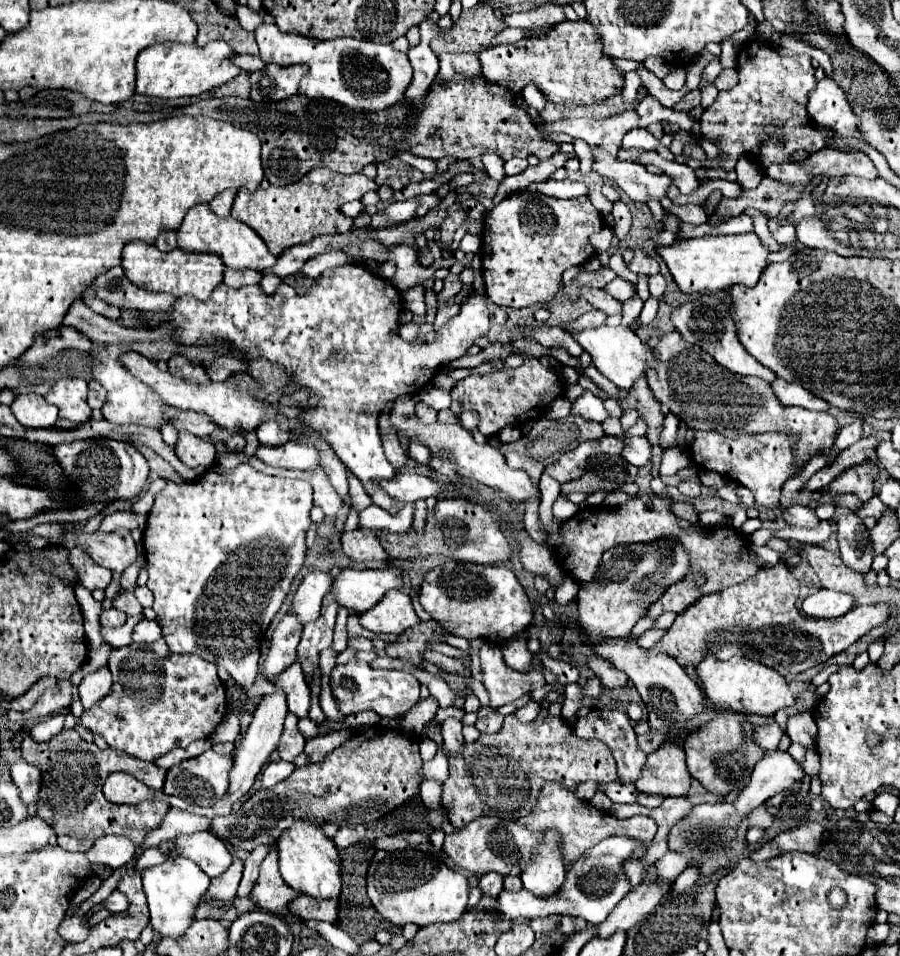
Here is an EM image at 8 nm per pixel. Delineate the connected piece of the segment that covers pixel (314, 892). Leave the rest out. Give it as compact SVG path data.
M295 820L277 840L279 870L289 886L313 898L337 898L341 892L341 860L331 838L327 838L319 824L309 820Z

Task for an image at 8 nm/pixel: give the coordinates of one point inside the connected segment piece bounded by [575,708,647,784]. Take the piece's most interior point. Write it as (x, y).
(613, 727)

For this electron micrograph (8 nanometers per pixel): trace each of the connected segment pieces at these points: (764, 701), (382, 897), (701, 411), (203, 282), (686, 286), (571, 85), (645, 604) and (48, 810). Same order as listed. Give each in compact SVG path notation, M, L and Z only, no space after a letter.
M707 654L703 662L697 664L697 674L703 680L703 692L707 694L711 704L719 708L745 710L749 714L773 716L777 710L789 708L795 704L791 688L779 672L745 656L733 656L729 660L719 660L713 654Z
M417 848L397 852L377 850L367 872L367 894L385 920L399 926L409 922L429 926L437 922L455 922L467 910L469 880L443 864L443 860Z
M677 330L663 334L659 344L653 348L653 354L657 358L657 366L647 370L647 382L655 398L693 430L717 430L729 438L773 430L791 432L797 436L797 456L801 456L801 464L807 464L809 456L829 448L837 438L837 418L827 412L783 406L773 396L771 384L729 372L707 352L685 342Z
M133 240L123 248L123 262L121 262L125 276L151 292L167 292L173 296L191 294L199 300L207 300L213 288L223 280L225 264L217 254L197 254L197 252L183 252L175 248L171 252L161 252L155 244L147 244L143 240Z
M755 232L737 234L737 236L701 236L685 242L675 242L671 246L663 246L657 250L669 272L673 274L681 292L719 292L731 288L735 284L755 286L761 278L763 270L769 266L771 250L759 240Z
M565 20L555 24L545 38L521 40L517 44L495 46L479 54L481 74L487 80L505 84L511 92L521 92L527 82L533 82L549 100L561 104L589 104L617 94L623 88L623 74L615 70L603 54L603 44L587 20Z
M675 538L609 548L603 554L595 580L581 584L579 588L579 624L589 632L589 636L629 636L635 622L647 616L649 606L659 600L671 584L681 582L689 572L691 558Z
M63 730L49 742L37 744L31 736L23 740L23 758L29 764L35 764L43 774L43 784L39 790L37 810L35 814L45 820L57 836L73 836L73 838L103 838L107 834L121 834L127 836L139 846L149 830L157 828L171 808L167 802L153 800L147 804L133 804L133 806L117 806L105 800L101 786L111 772L127 772L141 780L151 788L163 788L163 780L167 770L155 764L145 764L143 760L133 760L129 754L117 748L101 750L95 742L83 740L75 730Z

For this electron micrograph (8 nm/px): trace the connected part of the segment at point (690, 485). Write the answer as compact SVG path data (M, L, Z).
M693 480L681 482L677 488L679 488L679 492L681 492L685 498L697 498L697 496L701 494L701 484L699 484L699 482L693 482Z

